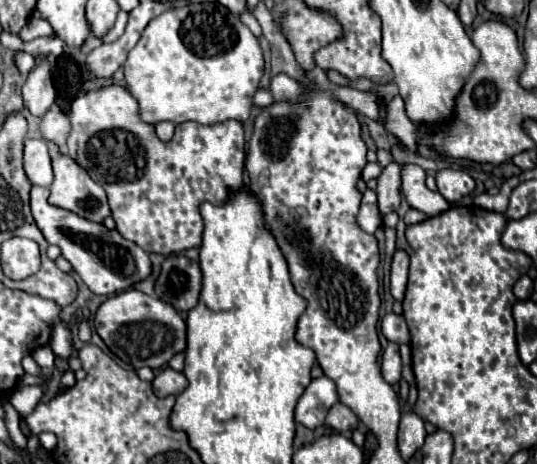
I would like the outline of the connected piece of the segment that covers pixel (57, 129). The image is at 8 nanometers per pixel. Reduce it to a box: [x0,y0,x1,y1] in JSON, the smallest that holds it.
[41,107,71,153]

